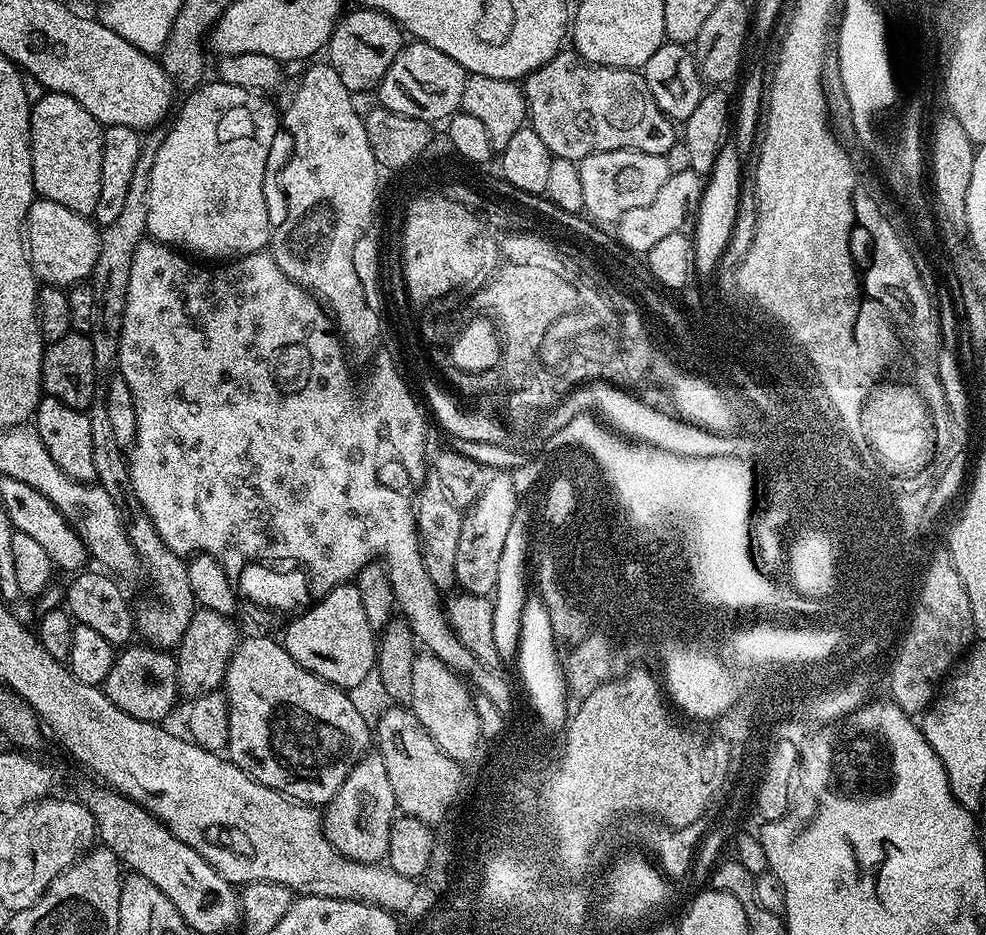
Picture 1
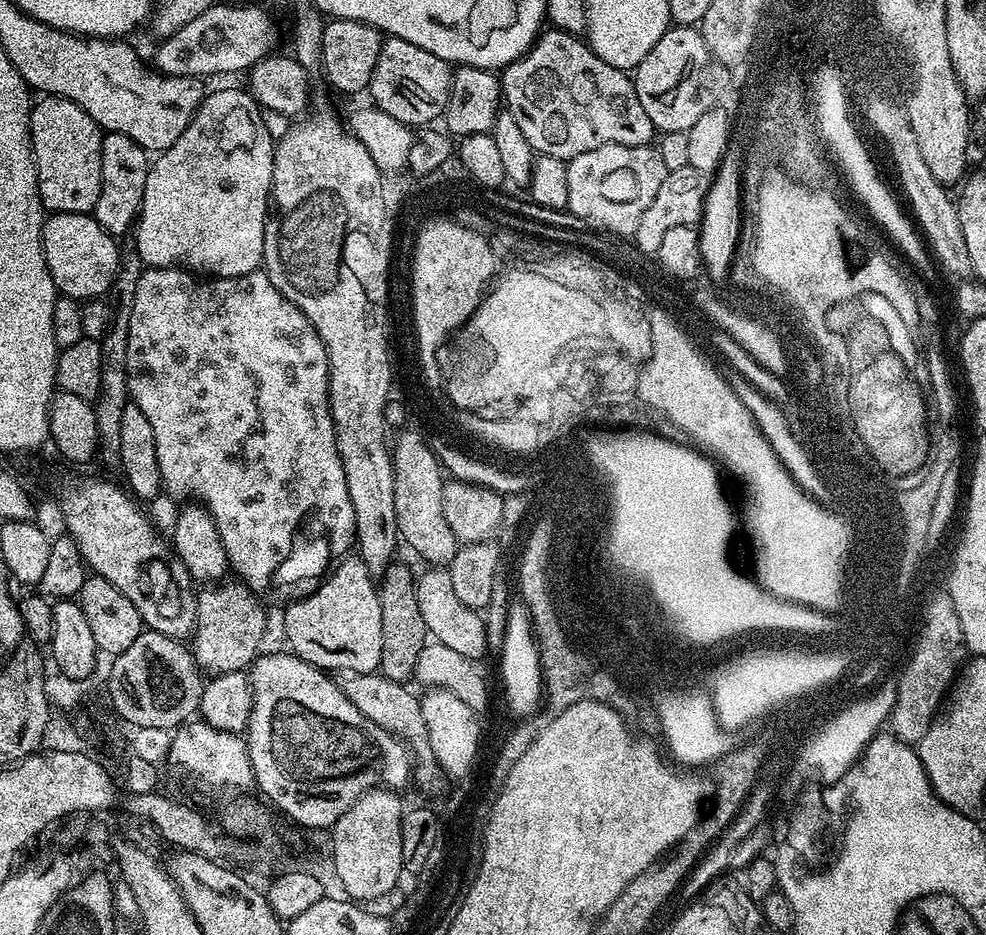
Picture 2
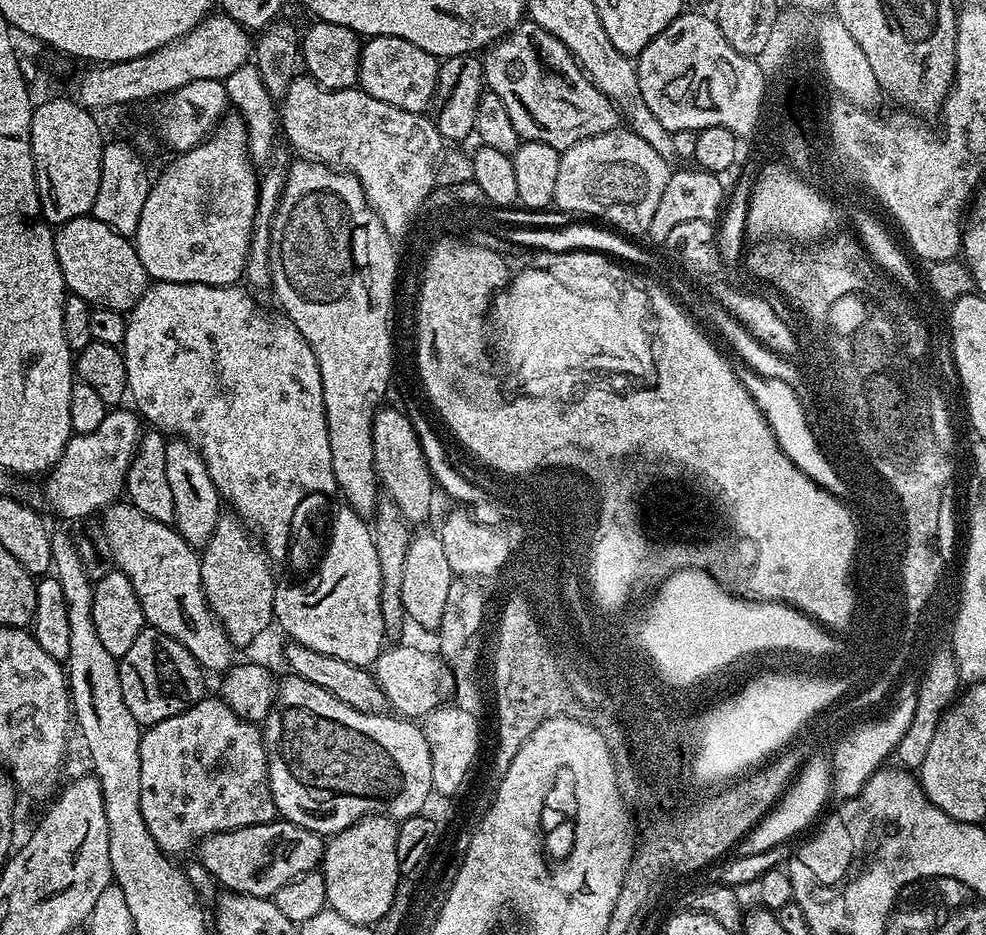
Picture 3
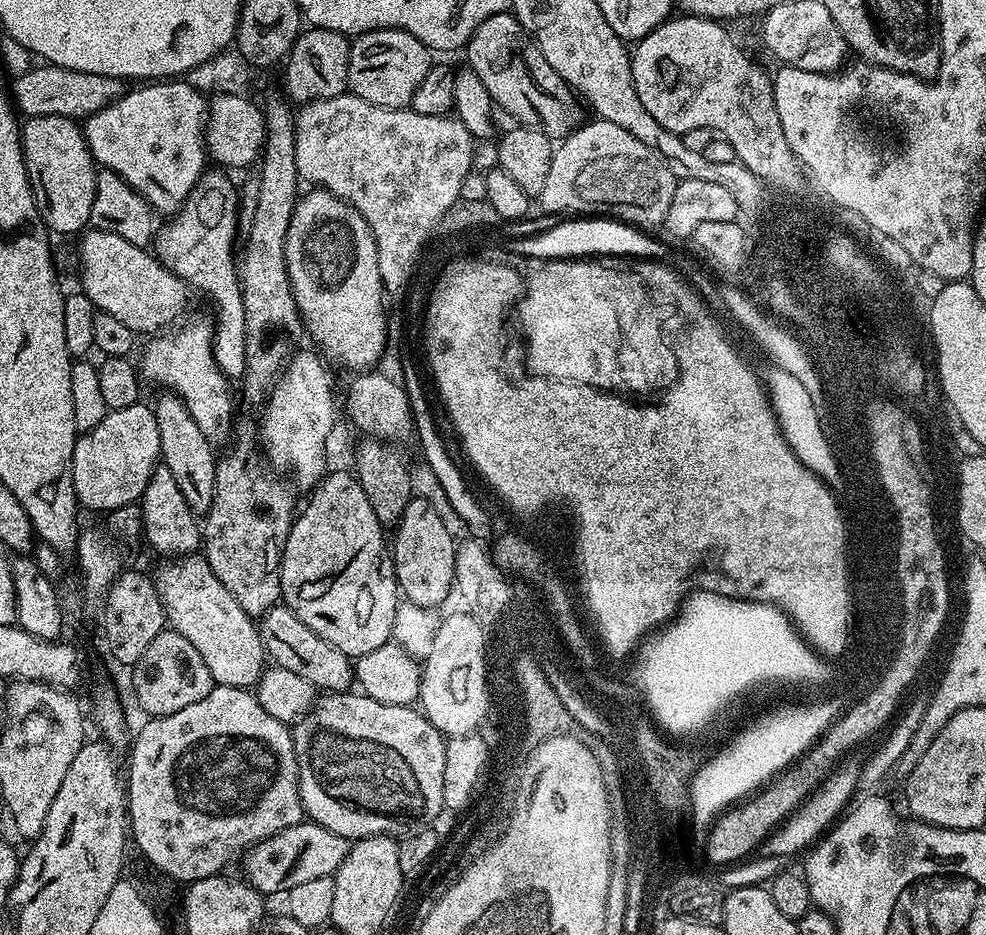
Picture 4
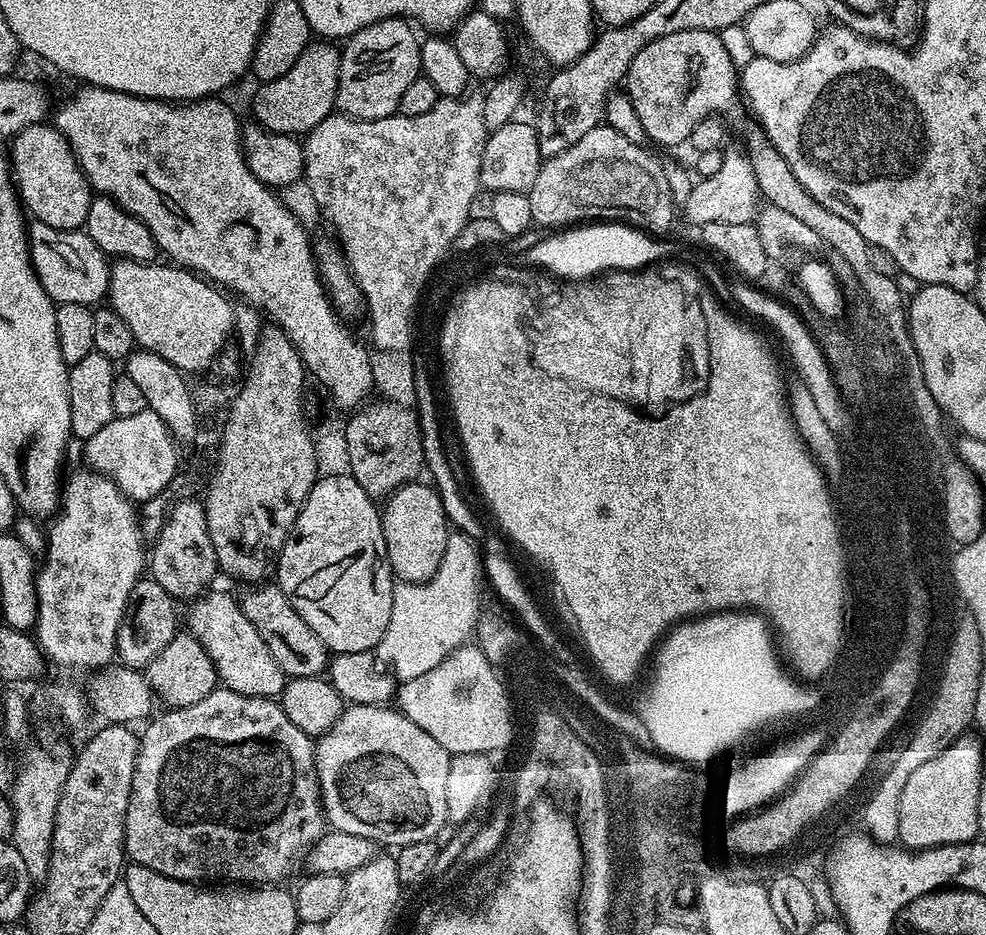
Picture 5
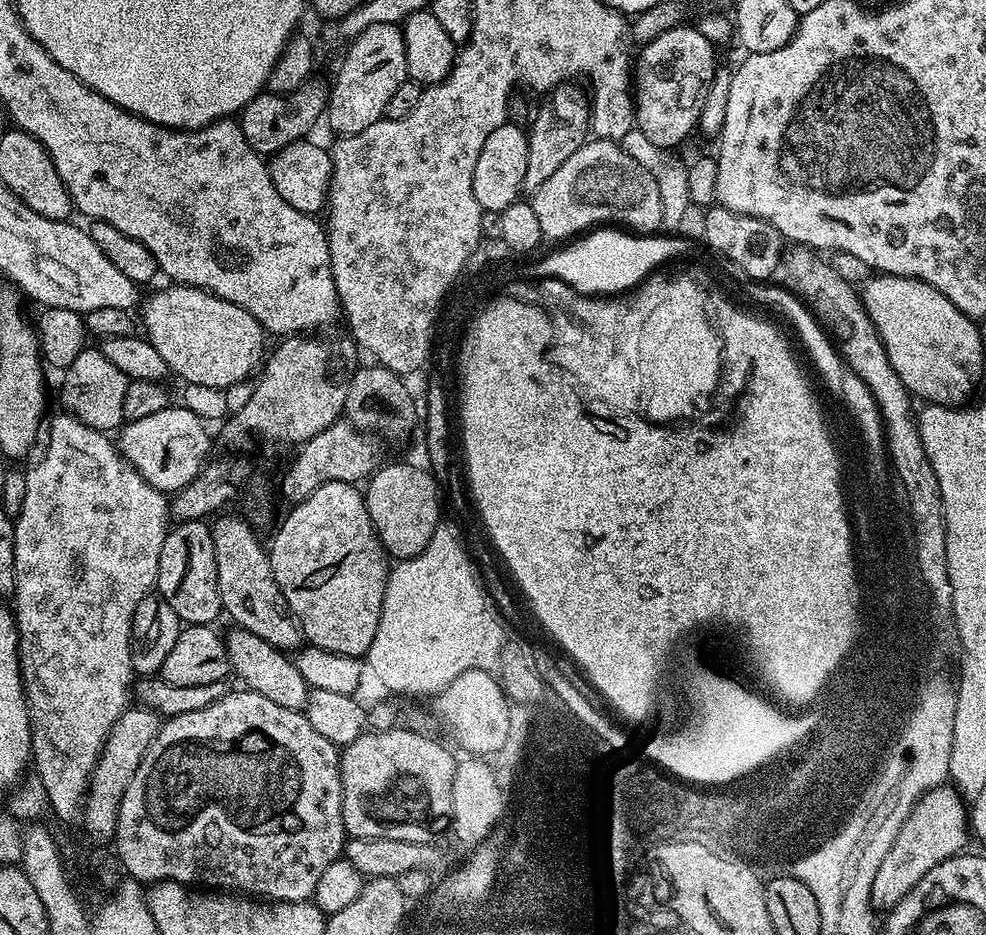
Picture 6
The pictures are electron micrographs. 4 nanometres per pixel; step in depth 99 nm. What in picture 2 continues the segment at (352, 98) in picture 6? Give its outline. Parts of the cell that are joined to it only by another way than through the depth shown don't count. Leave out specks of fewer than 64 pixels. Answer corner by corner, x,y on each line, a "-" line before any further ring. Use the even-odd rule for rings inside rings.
388,36
374,66
371,103
390,114
390,118
398,118
398,122
409,126
439,121
448,104
452,74
448,61
438,58
438,54
430,54
430,50
422,50
422,46
414,46
397,36

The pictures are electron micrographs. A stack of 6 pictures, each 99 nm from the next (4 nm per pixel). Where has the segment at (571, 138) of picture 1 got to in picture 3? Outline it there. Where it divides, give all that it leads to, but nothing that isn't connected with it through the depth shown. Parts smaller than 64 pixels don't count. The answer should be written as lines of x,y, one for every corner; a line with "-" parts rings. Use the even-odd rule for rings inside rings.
531,18
517,24
503,40
491,45
483,53
482,63
487,91
500,97
521,141
546,142
546,146
563,150
586,138
594,138
621,127
622,117
616,105
598,90
593,80
588,79
570,50
566,50
558,38
542,30
542,26
535,24

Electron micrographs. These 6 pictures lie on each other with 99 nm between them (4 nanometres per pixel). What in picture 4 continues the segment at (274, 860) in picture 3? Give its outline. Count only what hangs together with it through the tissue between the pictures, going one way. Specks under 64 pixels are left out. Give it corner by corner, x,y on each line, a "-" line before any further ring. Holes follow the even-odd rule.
301,822
252,845
243,857
244,868
248,871
247,883
257,892
280,892
286,894
301,882
310,882
310,878
333,877
348,853
350,842
342,834
334,834
334,830
326,830
326,826

